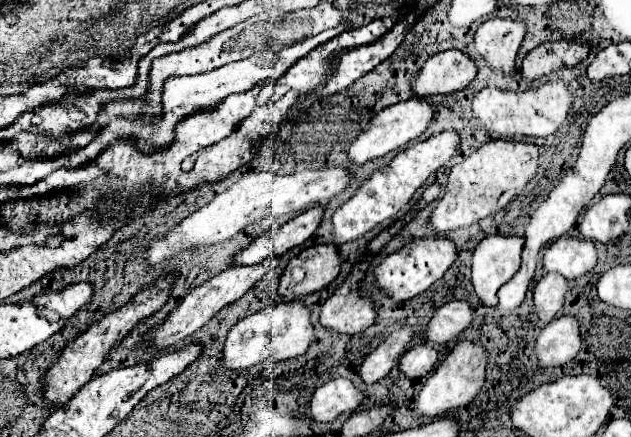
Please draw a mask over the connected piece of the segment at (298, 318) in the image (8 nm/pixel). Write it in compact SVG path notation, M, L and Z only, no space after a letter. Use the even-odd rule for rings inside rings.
M286 301L278 305L268 305L266 309L238 321L226 339L226 347L222 351L222 365L228 369L246 369L264 359L286 361L300 357L308 351L314 341L314 325L310 321L312 309L302 301Z

